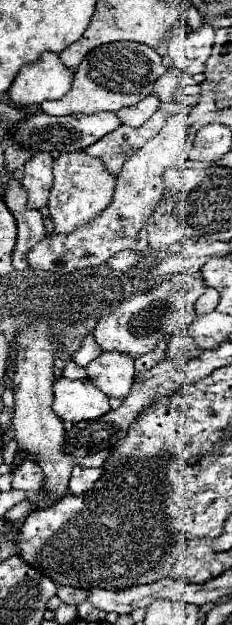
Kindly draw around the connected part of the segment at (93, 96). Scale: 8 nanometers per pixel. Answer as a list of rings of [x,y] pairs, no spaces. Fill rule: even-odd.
[[[111,42],[91,50],[79,70],[75,72],[73,88],[61,100],[47,100],[41,104],[45,114],[67,116],[67,114],[97,114],[97,112],[117,112],[125,106],[135,106],[147,94],[159,76],[165,74],[163,58],[155,48],[141,42]]]

